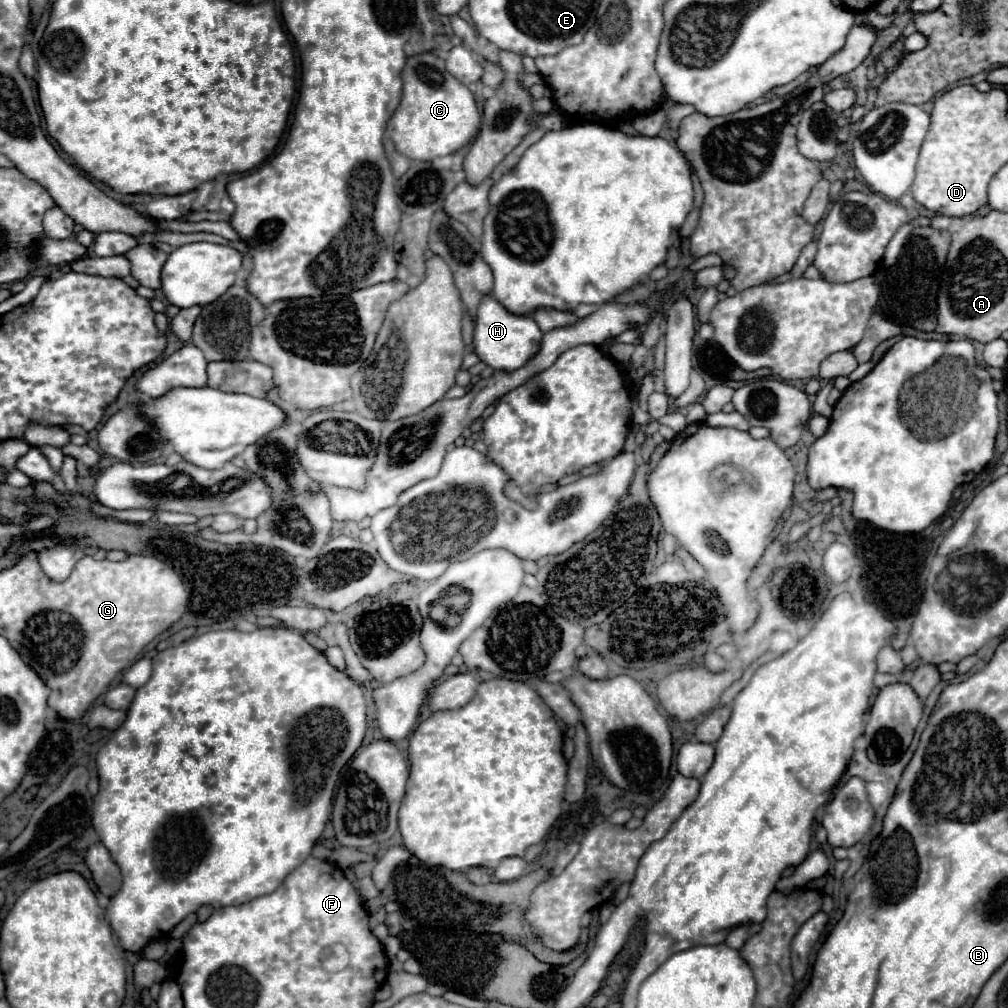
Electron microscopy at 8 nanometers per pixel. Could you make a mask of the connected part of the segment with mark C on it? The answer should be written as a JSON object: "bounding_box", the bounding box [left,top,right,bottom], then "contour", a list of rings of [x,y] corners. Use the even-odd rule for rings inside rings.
{"bounding_box":[387,51,481,161],"contour":[[[429,51],[409,57],[401,71],[401,79],[403,97],[387,123],[387,137],[405,157],[415,161],[433,161],[459,151],[477,135],[481,115],[473,93],[447,73],[443,57]]]}

